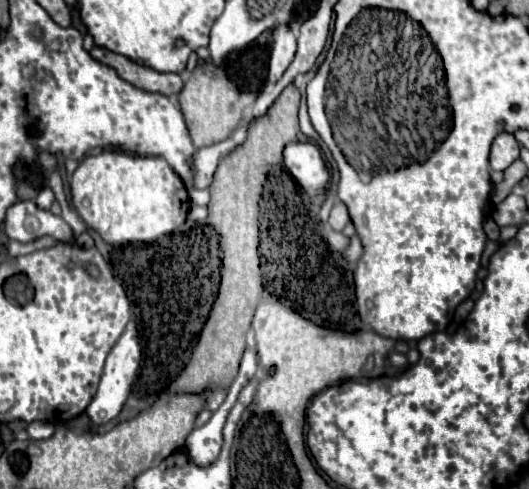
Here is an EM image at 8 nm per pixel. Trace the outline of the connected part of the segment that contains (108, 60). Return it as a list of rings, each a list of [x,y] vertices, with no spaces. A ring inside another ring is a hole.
[[[94,47],[90,51],[90,55],[96,61],[100,61],[102,65],[112,67],[124,81],[128,81],[134,87],[138,87],[142,91],[148,91],[148,93],[160,93],[160,95],[170,97],[170,95],[180,93],[180,89],[184,85],[184,81],[176,73],[158,73],[158,71],[154,71],[150,67],[136,65],[128,57],[112,53],[112,51],[102,49],[102,47]]]

